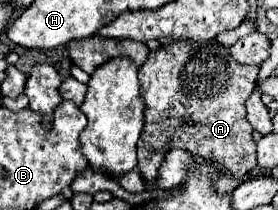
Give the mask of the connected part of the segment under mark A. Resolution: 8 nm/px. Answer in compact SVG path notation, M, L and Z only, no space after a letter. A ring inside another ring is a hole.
M177 39L157 51L151 51L147 61L139 67L139 79L141 79L141 93L143 93L143 99L145 99L145 125L143 125L143 133L139 137L139 143L137 143L137 157L139 157L139 173L143 175L143 179L147 183L153 183L155 177L157 177L157 169L163 161L163 155L171 149L171 147L181 147L181 149L189 149L195 157L199 159L211 159L211 161L219 161L229 173L233 179L243 179L247 171L255 169L257 167L257 155L255 155L255 141L251 137L253 133L253 127L249 125L249 121L245 119L245 101L249 99L249 95L253 93L255 89L255 81L257 81L257 73L259 73L259 67L257 65L243 65L243 63L237 63L231 55L229 55L229 49L223 47L223 45L217 45L217 41L187 41L187 39Z

